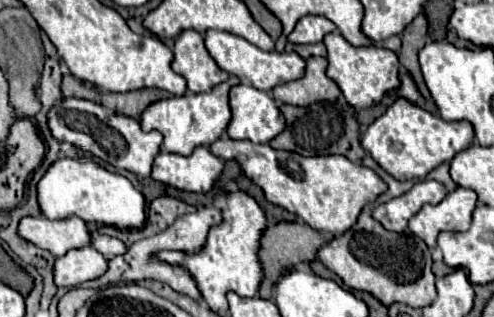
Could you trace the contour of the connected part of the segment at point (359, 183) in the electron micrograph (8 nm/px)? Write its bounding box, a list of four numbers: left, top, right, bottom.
[209,133,387,237]

